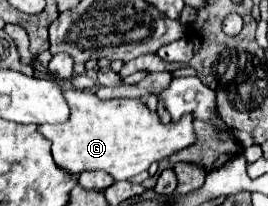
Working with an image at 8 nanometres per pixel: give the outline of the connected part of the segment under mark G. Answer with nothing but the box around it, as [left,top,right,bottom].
[38,89,194,181]

